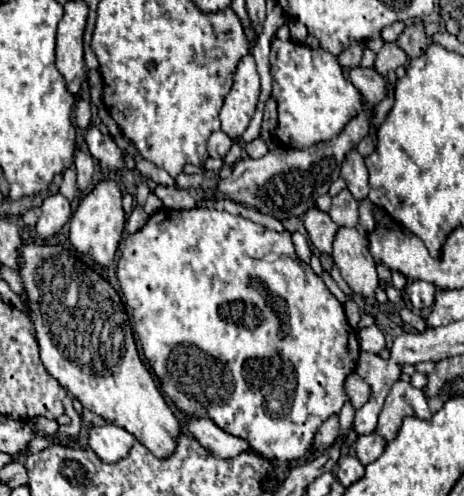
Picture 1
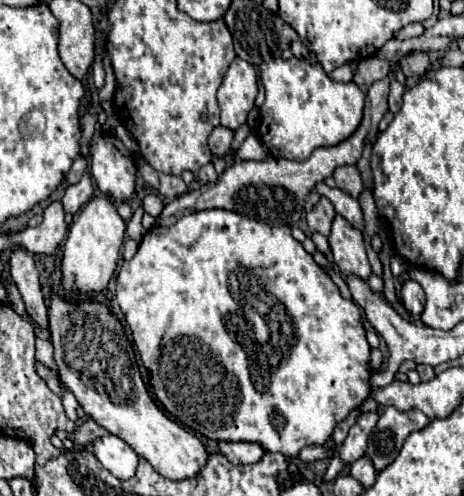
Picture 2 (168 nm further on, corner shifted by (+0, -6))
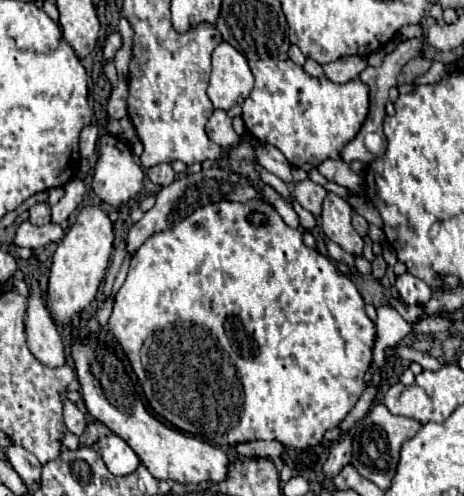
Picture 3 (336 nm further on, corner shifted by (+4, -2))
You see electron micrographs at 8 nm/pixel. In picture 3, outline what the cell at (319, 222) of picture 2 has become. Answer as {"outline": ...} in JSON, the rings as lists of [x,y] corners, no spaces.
{"outline":[[[310,178],[296,182],[292,188],[292,198],[300,202],[302,208],[312,212],[316,218],[320,216],[322,210],[322,200],[326,198],[326,190],[320,184],[314,184]]]}

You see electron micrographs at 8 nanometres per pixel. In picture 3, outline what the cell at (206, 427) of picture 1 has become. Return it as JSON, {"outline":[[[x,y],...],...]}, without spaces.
{"outline":[[[254,440],[254,442],[238,444],[236,452],[242,456],[250,456],[250,458],[276,458],[284,452],[284,444],[278,440],[272,440],[272,442]]]}

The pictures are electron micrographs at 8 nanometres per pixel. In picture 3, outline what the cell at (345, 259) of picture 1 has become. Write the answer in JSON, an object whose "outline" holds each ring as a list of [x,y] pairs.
{"outline":[[[328,192],[328,196],[324,198],[324,204],[322,204],[322,214],[320,214],[322,232],[332,242],[340,244],[344,250],[358,256],[358,254],[362,254],[364,242],[358,236],[358,232],[352,228],[350,216],[352,216],[350,204],[346,200],[342,200],[340,196]]]}

